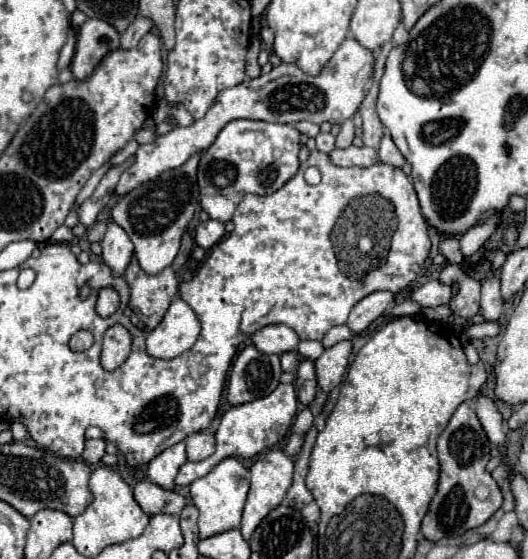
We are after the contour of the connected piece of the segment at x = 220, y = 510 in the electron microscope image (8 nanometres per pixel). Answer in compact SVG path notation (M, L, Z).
M226 458L212 472L208 472L206 476L202 476L200 480L194 480L190 484L190 494L192 494L194 506L200 510L198 528L200 528L202 538L210 538L214 534L240 528L246 494L250 490L250 480L248 478L250 478L248 468L244 468L244 464L240 460Z

